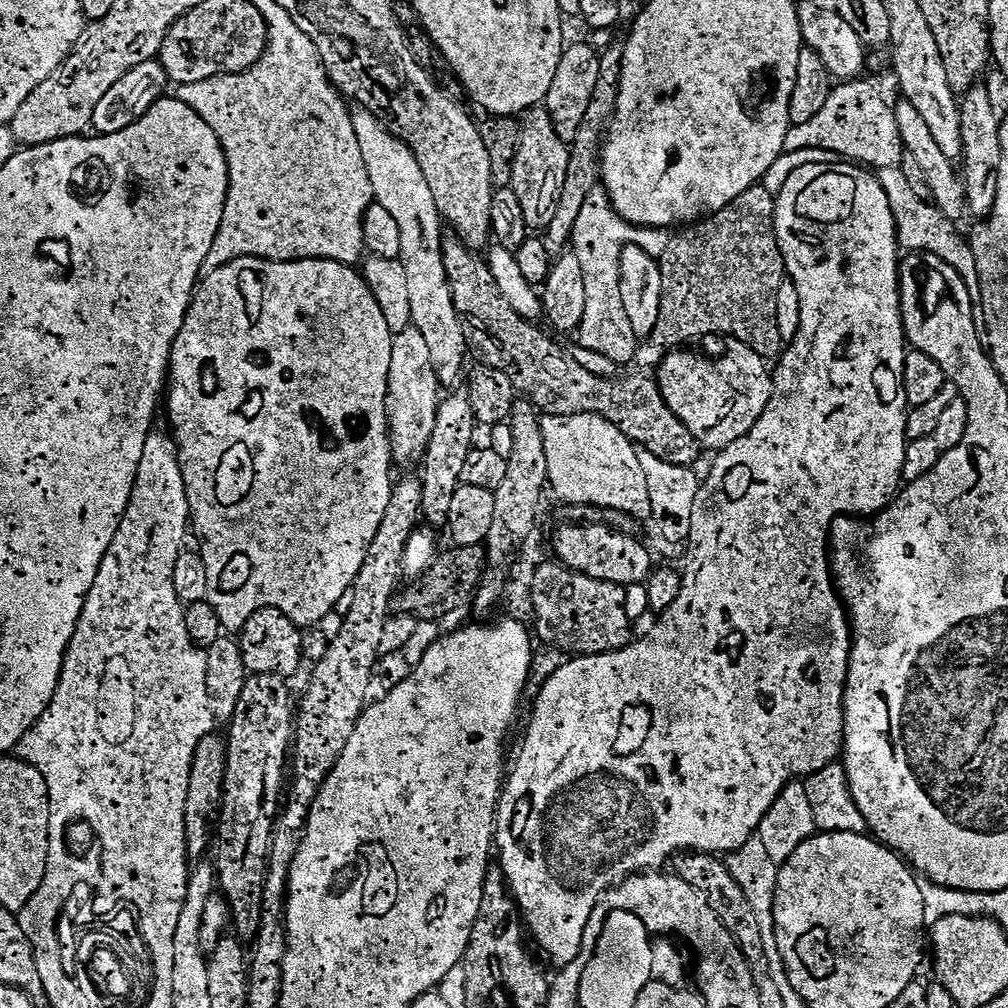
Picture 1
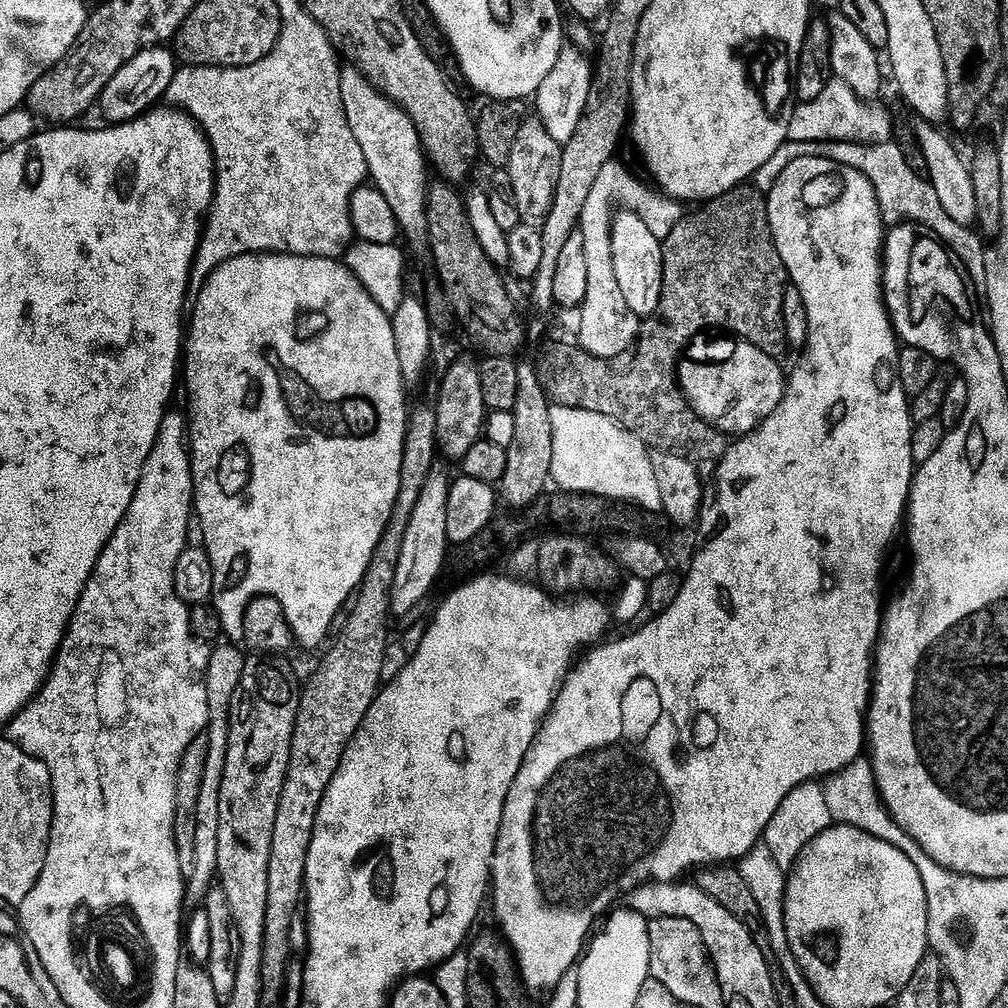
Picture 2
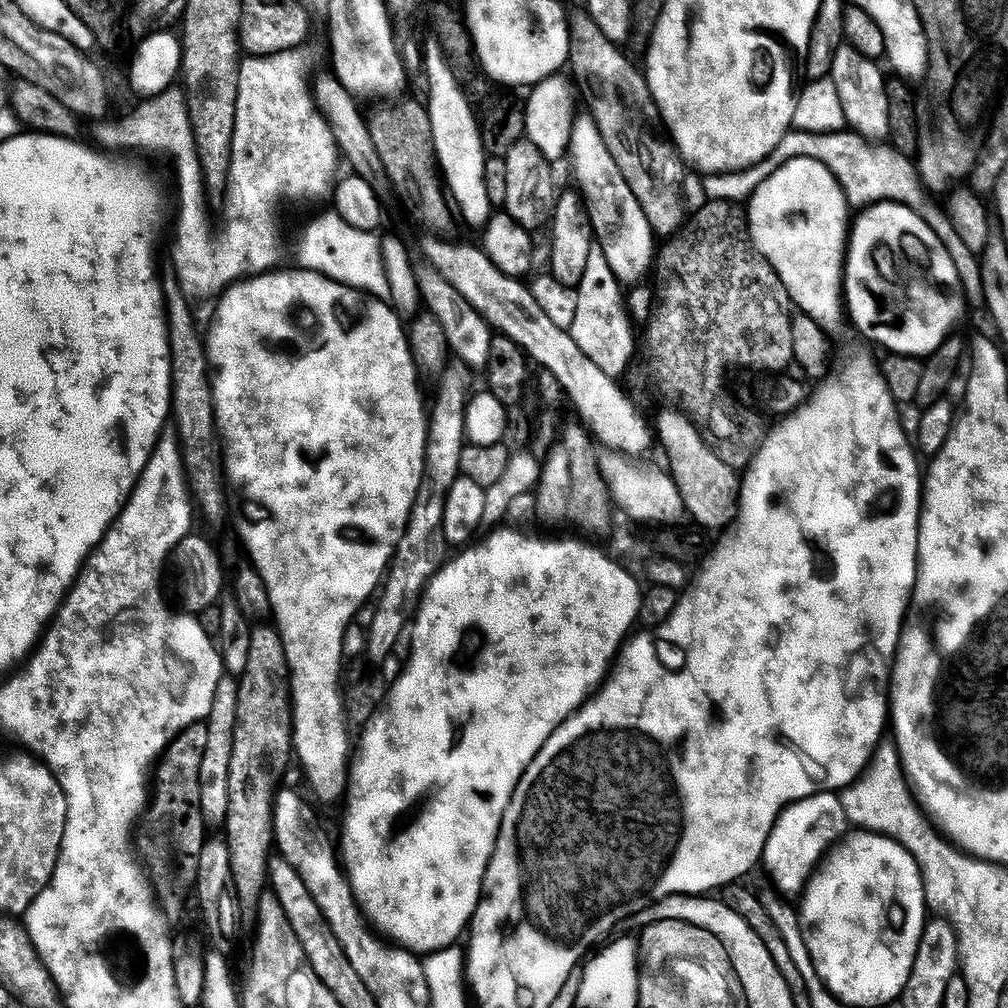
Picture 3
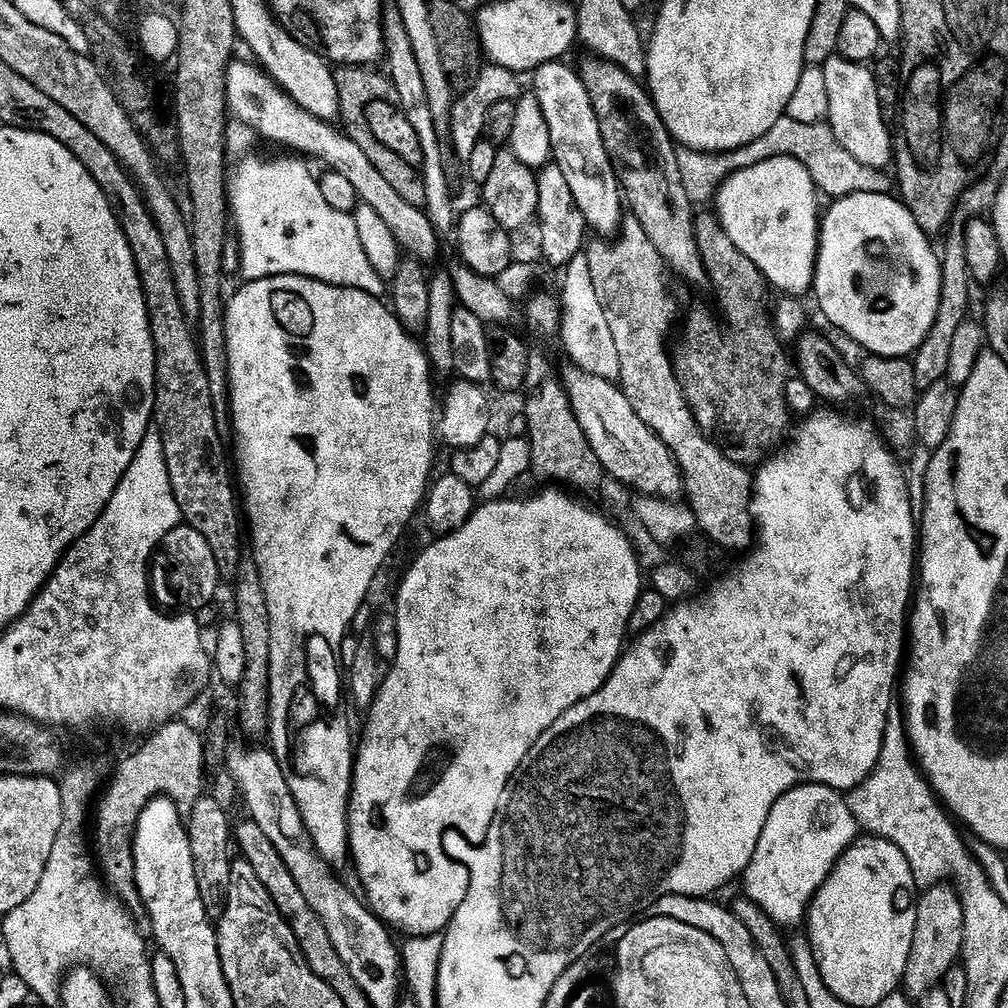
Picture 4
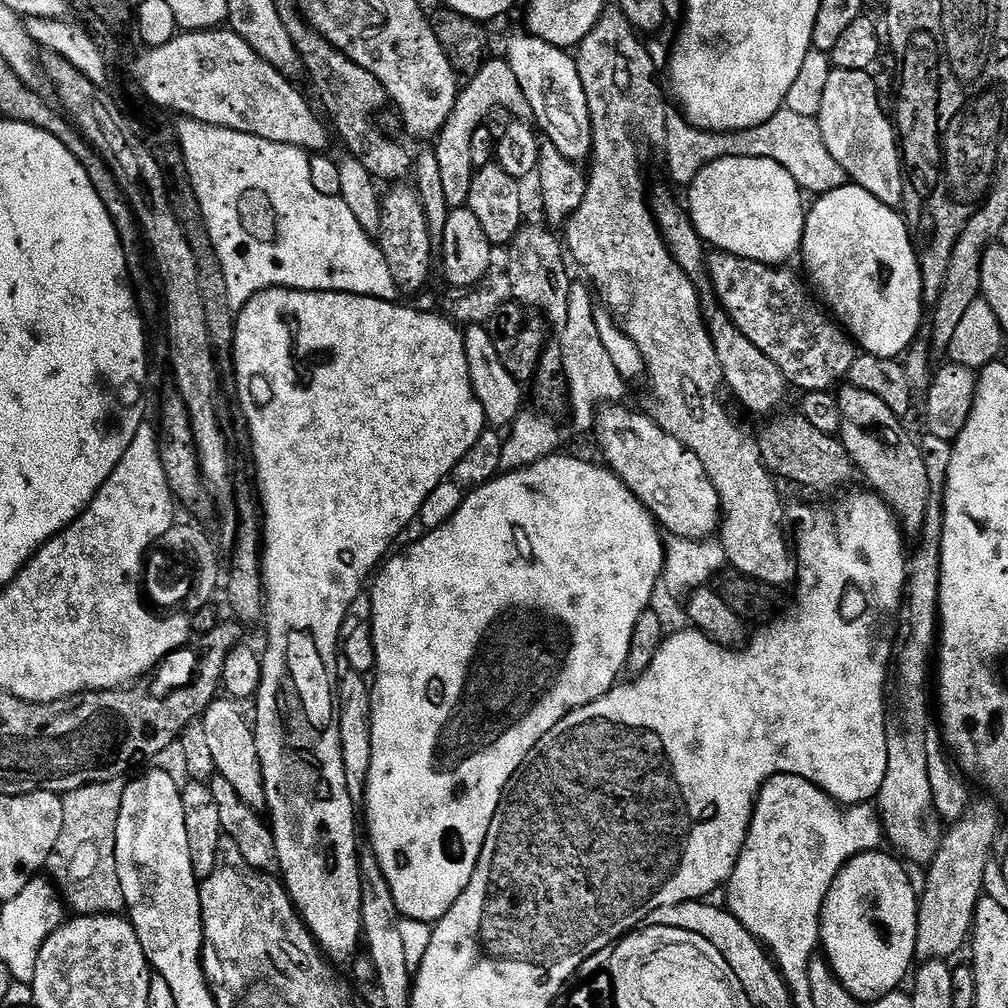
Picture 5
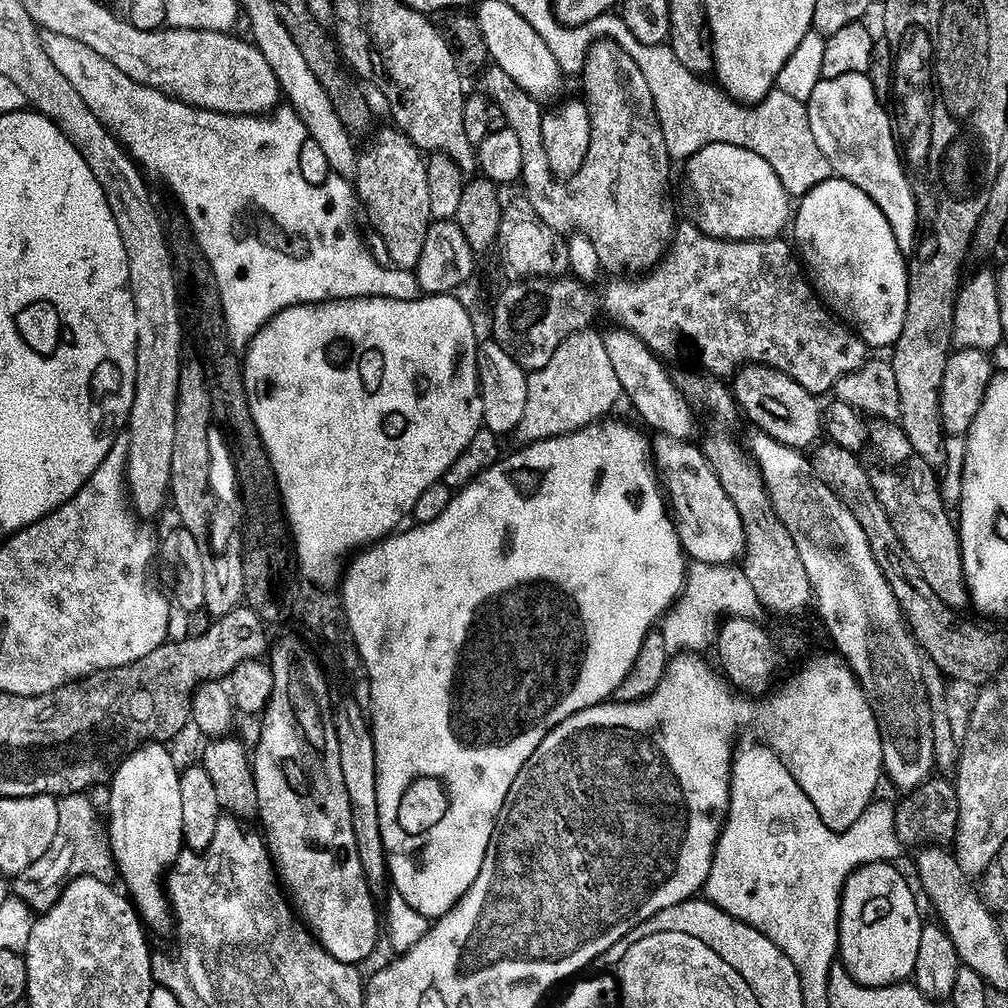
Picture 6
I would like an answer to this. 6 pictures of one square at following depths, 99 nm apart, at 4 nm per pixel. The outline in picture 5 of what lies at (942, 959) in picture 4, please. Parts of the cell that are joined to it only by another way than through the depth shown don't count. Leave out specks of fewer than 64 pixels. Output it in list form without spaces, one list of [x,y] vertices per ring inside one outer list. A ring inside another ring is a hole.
[[[982,798],[973,802],[963,811],[957,822],[953,823],[941,837],[938,854],[929,864],[926,884],[918,900],[918,938],[916,939],[917,957],[927,959],[949,959],[963,945],[967,945],[974,924],[974,914],[983,893],[984,870],[992,854],[990,850],[998,836],[1000,812],[990,800]]]

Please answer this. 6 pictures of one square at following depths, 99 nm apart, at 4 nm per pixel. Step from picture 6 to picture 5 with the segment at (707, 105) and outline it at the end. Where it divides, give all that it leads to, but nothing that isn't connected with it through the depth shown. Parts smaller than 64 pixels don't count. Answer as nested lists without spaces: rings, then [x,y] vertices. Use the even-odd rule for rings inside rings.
[[[673,110],[664,120],[664,156],[668,159],[668,172],[672,175],[673,185],[691,184],[705,164],[727,156],[770,158],[783,166],[805,193],[830,192],[846,180],[842,166],[834,162],[822,142],[817,121],[811,116],[787,110],[778,111],[764,124],[741,132],[706,132],[695,128],[679,111]]]

